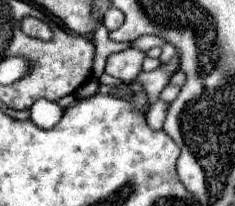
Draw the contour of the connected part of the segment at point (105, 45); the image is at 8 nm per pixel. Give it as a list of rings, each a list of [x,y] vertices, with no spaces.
[[[103,24],[94,30],[93,43],[95,46],[95,59],[92,75],[94,78],[98,79],[104,73],[108,56],[112,53],[122,51],[124,48],[128,48],[128,44],[111,42],[108,36],[108,30]]]

